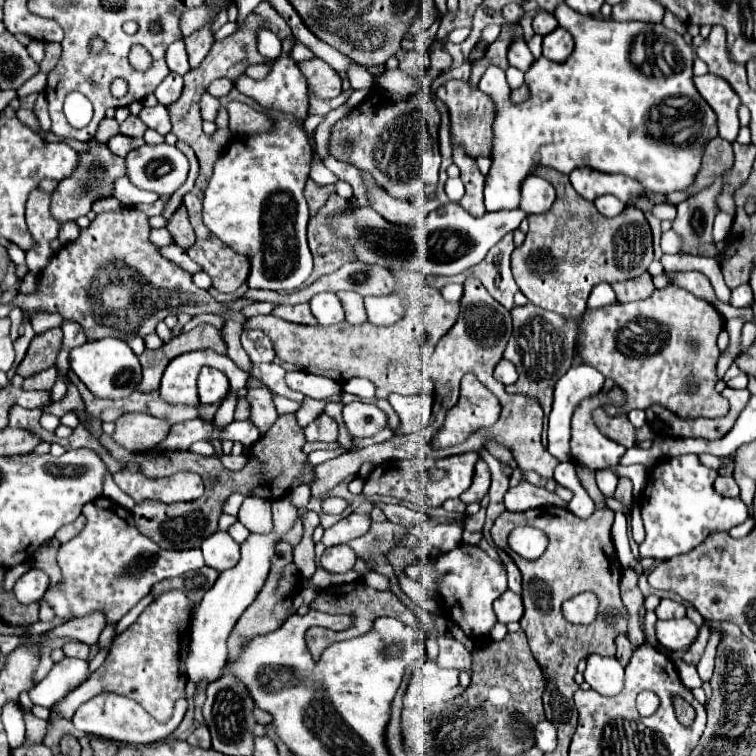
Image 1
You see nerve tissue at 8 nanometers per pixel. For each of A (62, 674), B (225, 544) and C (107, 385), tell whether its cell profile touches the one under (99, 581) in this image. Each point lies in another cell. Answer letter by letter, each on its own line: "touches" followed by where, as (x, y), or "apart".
A: apart
B: touches (202, 555)
C: apart

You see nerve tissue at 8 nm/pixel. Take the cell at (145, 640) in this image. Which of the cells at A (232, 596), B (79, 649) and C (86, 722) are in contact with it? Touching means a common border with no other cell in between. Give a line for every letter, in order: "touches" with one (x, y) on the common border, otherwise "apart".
A: touches (187, 651)
B: apart
C: touches (144, 708)

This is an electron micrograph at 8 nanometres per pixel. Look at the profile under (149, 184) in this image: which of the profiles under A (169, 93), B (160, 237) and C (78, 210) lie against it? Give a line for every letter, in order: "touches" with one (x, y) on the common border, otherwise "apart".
A: apart
B: apart
C: touches (125, 165)

